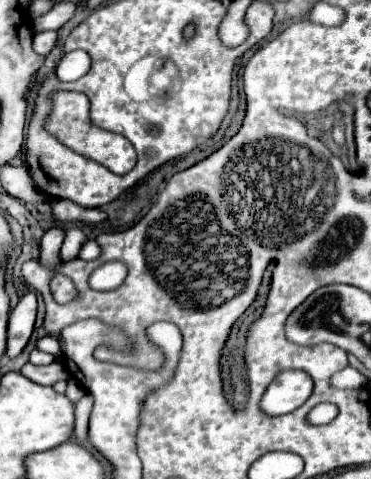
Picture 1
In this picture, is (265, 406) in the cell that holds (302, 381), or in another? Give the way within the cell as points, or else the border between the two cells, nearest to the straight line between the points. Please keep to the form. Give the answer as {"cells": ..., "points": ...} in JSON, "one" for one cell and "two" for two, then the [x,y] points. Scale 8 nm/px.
{"cells":"one","points":[[282,393]]}

